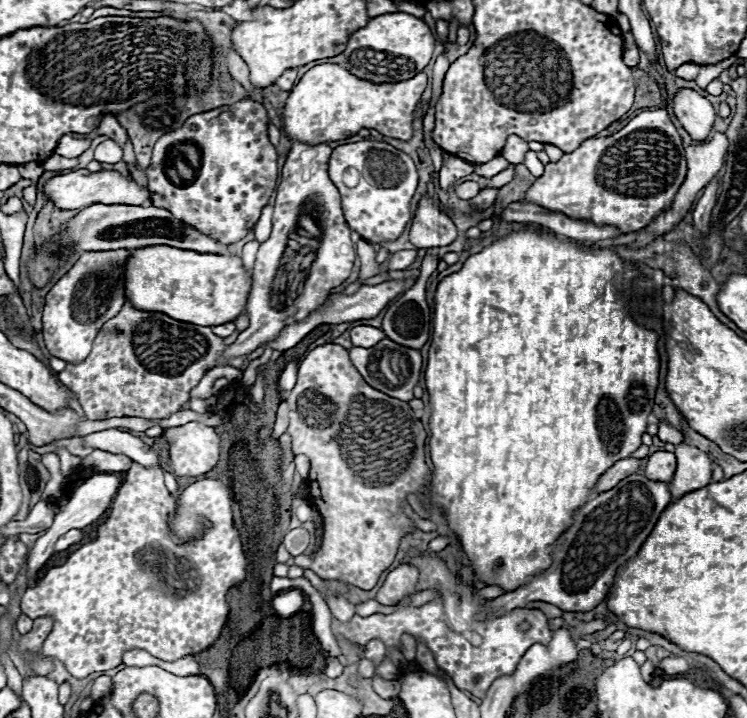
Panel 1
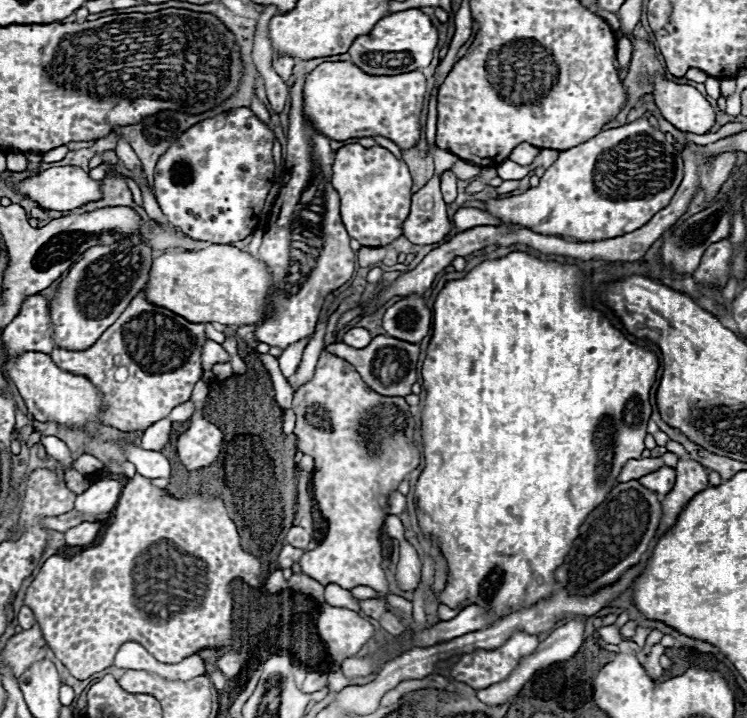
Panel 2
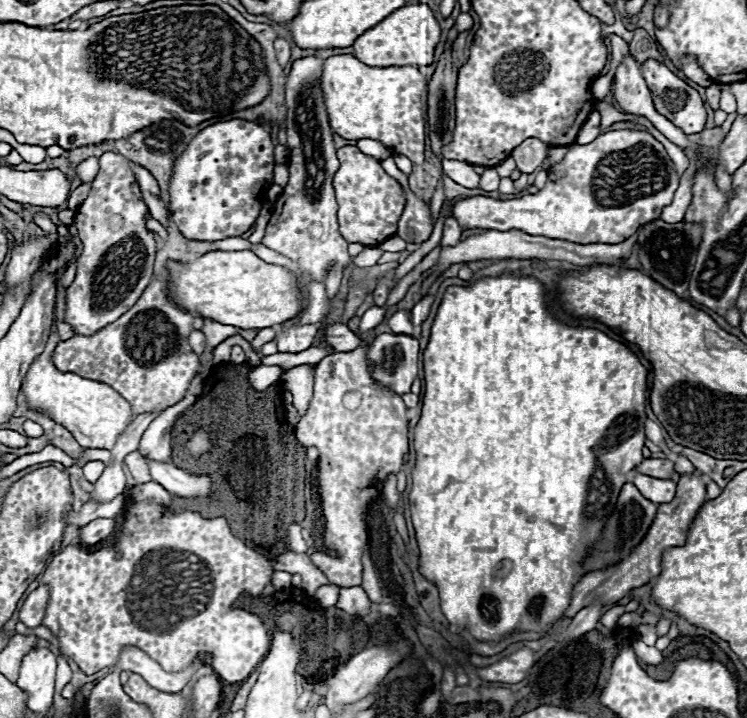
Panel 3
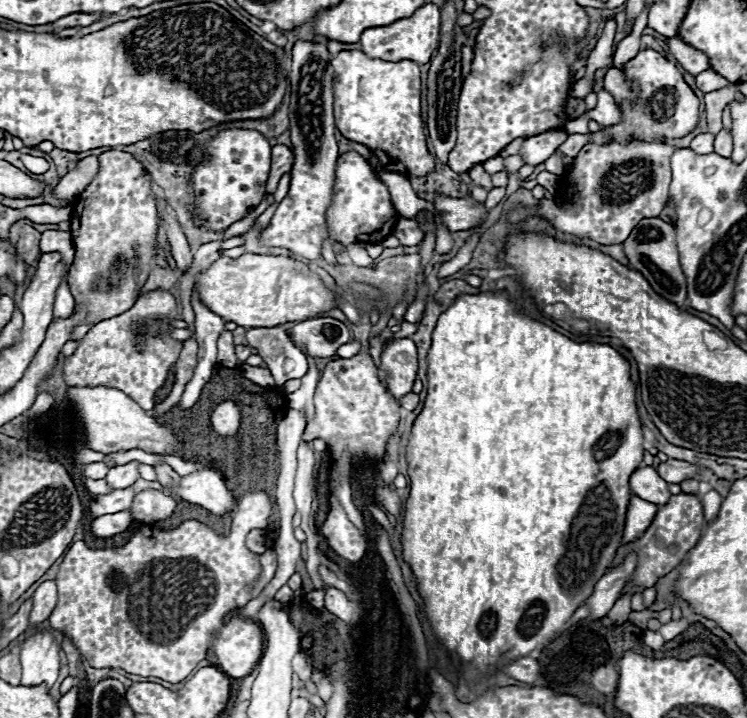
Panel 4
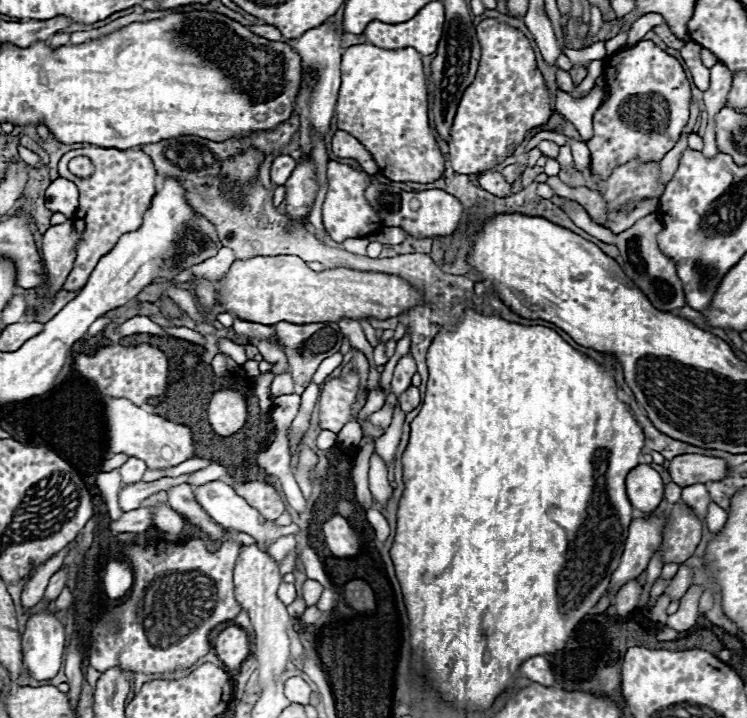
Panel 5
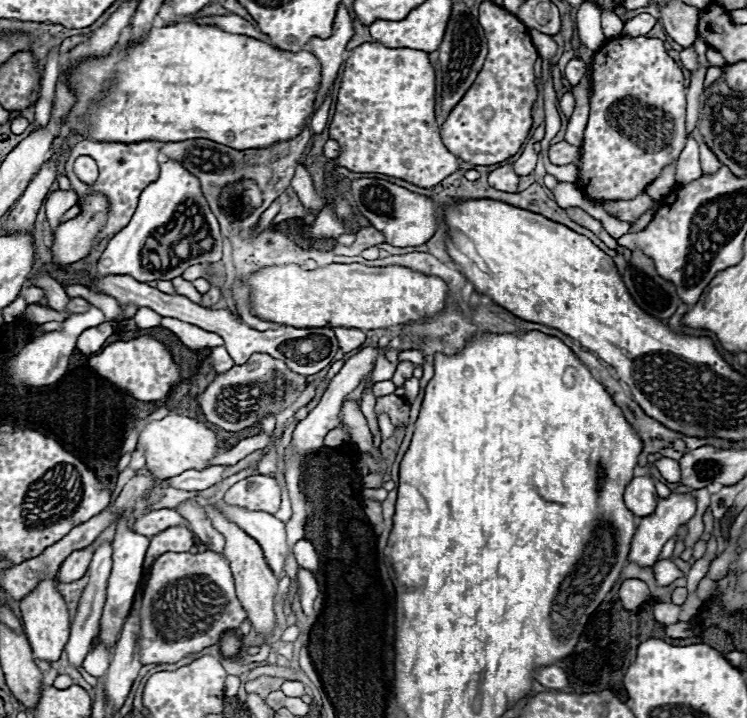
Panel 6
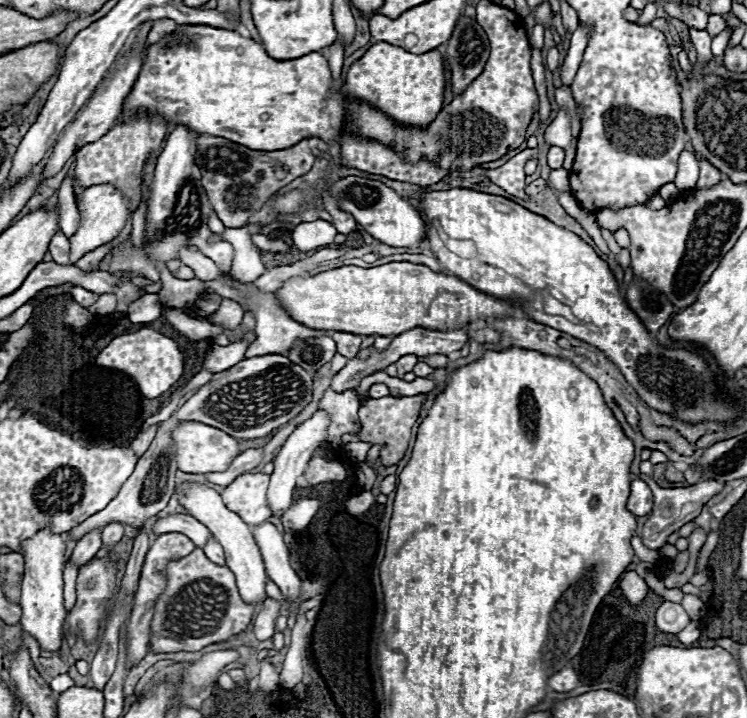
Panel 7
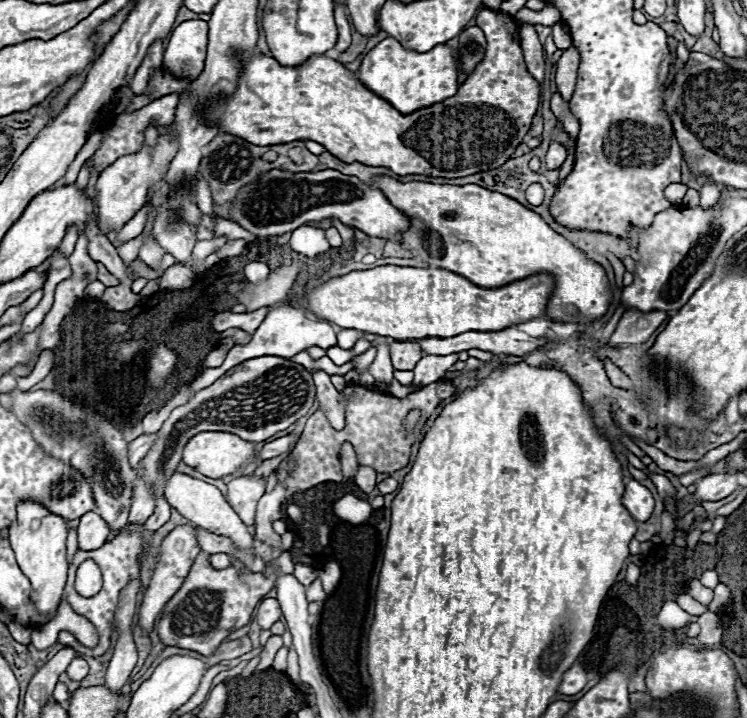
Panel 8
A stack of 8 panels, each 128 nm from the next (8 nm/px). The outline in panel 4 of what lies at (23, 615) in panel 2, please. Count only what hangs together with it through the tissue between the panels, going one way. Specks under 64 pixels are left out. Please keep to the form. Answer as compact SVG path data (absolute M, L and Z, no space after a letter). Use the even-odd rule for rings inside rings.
M54 580L42 582L34 596L32 596L32 612L30 612L30 626L38 626L52 614L52 608L56 606L56 584Z

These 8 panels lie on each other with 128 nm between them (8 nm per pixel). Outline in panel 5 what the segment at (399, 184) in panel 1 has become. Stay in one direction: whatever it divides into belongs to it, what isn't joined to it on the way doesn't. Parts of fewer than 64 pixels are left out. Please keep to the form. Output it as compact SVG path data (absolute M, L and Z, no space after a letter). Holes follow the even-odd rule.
M330 160L328 168L326 168L326 176L328 176L328 192L326 192L324 206L322 206L322 220L324 220L326 232L330 234L332 240L344 242L348 238L366 238L384 228L380 216L364 198L364 192L370 186L368 174L364 174L362 170L358 170L350 164Z

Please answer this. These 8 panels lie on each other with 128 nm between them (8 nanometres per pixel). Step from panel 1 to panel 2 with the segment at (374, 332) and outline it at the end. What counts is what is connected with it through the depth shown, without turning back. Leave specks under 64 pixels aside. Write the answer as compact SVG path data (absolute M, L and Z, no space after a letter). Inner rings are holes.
M352 328L352 330L348 330L344 334L342 342L348 344L348 346L352 346L352 348L364 348L364 346L370 344L370 340L372 340L370 330L366 330L366 328Z

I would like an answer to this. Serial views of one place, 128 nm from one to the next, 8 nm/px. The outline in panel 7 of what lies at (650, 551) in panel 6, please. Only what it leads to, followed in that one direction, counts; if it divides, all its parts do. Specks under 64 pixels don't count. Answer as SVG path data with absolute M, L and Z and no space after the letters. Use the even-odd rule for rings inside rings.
M641 474L640 478L646 480L652 492L654 492L654 508L652 508L652 512L650 512L644 528L642 528L642 544L646 548L650 548L650 550L660 550L666 544L666 538L672 532L676 532L684 524L692 522L700 514L702 506L714 494L718 494L724 488L724 484L720 484L716 480L702 480L702 482L694 484L694 486L688 486L688 488L660 488L660 486L656 486L655 481L649 476Z

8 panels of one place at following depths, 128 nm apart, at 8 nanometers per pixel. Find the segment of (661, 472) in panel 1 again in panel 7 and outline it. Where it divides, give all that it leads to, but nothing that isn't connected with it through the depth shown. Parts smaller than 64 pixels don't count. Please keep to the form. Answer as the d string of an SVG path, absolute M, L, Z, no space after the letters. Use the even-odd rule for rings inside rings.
M640 478L632 482L632 492L628 498L628 510L634 516L648 516L648 512L652 512L652 490Z

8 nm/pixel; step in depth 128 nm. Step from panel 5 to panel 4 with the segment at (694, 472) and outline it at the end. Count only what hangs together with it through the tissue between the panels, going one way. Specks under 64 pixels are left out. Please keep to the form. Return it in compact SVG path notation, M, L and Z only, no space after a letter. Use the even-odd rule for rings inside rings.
M670 458L668 462L660 462L656 472L668 484L680 484L680 480L686 480L686 478L692 478L692 476L698 478L698 468L694 464L688 464L684 460L674 460L674 458Z

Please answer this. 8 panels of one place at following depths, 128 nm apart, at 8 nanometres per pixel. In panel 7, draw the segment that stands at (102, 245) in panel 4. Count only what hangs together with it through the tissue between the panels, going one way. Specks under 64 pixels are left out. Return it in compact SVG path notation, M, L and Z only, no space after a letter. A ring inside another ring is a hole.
M138 114L132 120L116 124L110 128L100 140L86 144L76 152L74 180L76 186L86 188L90 184L112 184L116 186L130 202L130 212L136 212L142 200L142 182L144 182L144 166L150 156L158 156L162 152L162 140L166 136L166 124L160 118Z

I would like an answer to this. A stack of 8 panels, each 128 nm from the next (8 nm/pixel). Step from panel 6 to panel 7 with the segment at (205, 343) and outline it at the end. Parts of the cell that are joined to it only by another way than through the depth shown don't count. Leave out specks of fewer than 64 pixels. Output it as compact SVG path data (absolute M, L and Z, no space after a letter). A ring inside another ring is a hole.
M170 308L166 310L166 320L172 324L174 330L178 330L184 338L188 338L190 342L200 342L200 340L210 340L216 342L216 338L224 332L218 326L212 326L210 322L206 322L204 318L192 318L186 316L186 312L182 312L180 308Z

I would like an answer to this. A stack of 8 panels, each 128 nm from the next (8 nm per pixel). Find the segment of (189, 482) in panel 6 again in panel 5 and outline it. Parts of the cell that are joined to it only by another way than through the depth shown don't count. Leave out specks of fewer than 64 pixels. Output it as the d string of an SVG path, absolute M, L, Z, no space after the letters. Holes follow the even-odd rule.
M182 474L178 478L160 478L156 482L136 482L136 484L130 484L126 488L122 488L120 492L120 498L118 498L118 504L124 512L132 510L132 508L138 508L140 502L144 498L148 498L150 494L158 492L158 490L168 490L172 484L180 484L180 482L186 482L188 476Z

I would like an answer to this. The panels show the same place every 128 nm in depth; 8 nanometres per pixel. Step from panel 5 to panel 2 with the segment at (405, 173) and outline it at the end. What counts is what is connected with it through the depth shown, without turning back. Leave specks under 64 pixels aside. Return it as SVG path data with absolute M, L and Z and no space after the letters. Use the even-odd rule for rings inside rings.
M324 62L306 76L302 110L306 120L332 140L386 136L400 148L412 148L420 140L424 94L426 78L418 70L396 76L368 76L352 62Z

